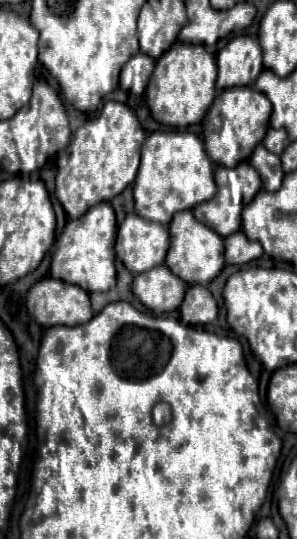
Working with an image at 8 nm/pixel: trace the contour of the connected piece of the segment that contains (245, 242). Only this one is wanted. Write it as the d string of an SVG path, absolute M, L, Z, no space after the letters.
M242 231L234 233L232 237L224 239L226 245L226 263L232 265L246 265L248 261L254 261L262 257L264 249L258 241L250 241Z

